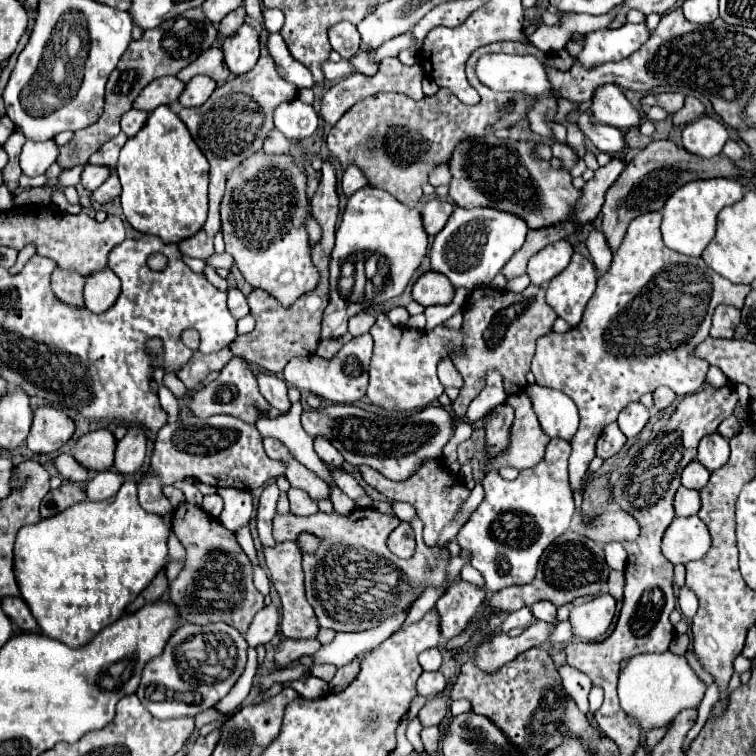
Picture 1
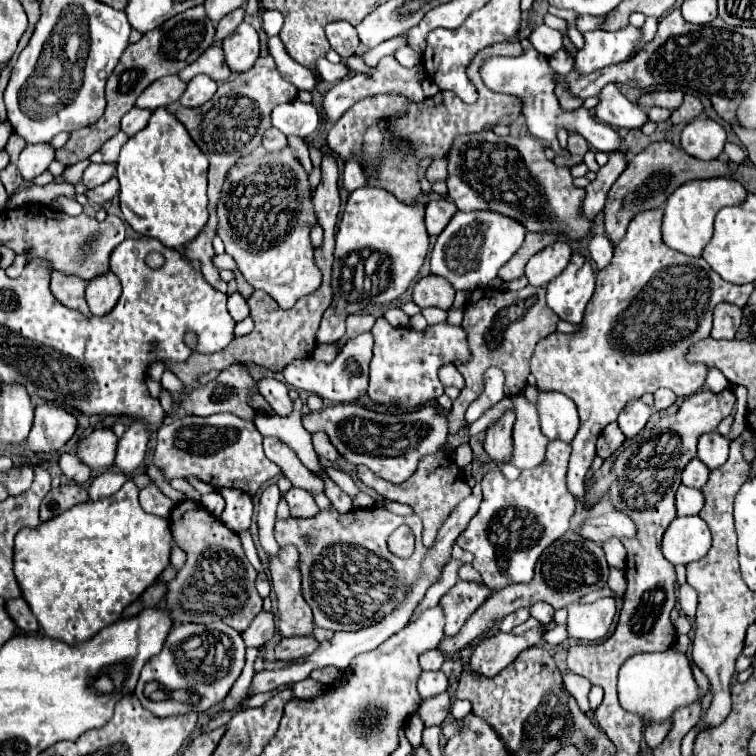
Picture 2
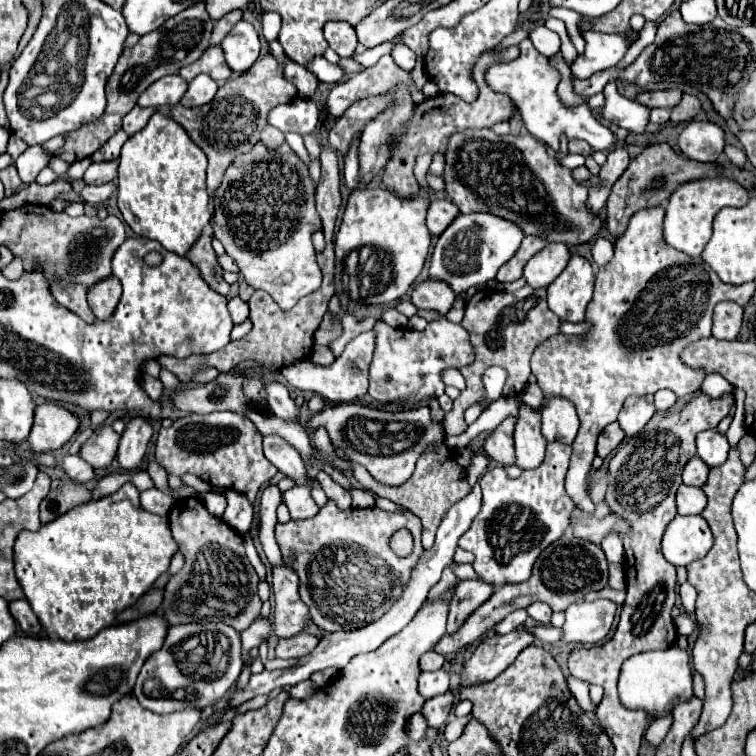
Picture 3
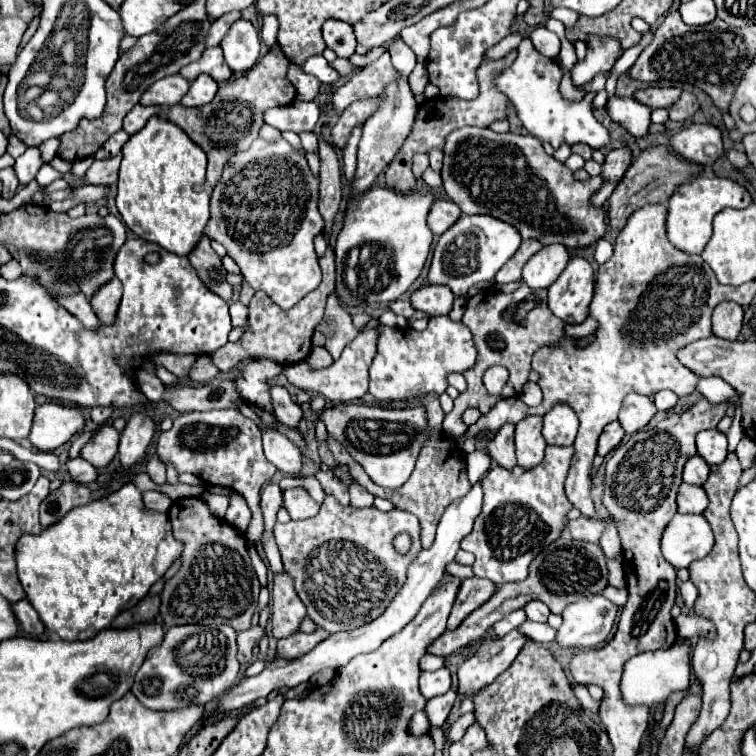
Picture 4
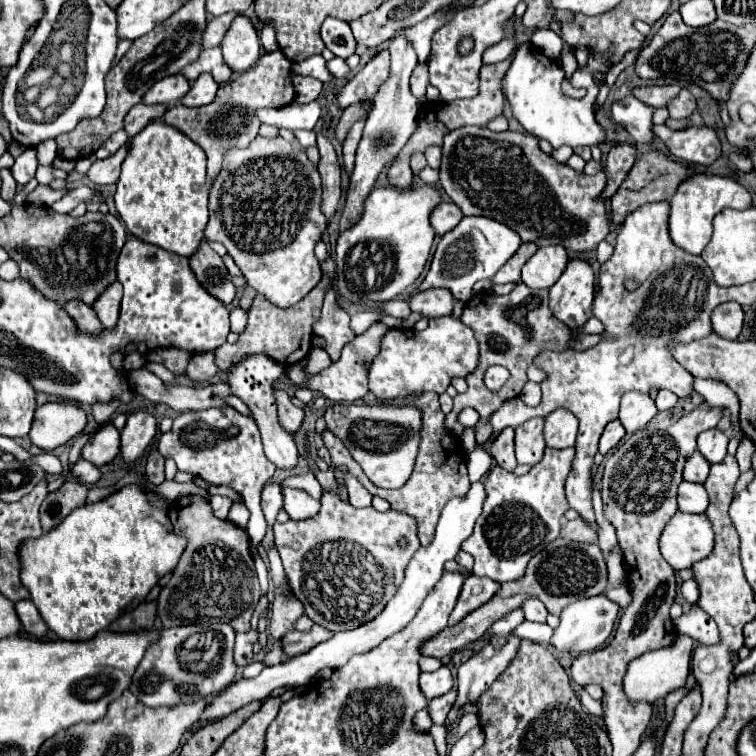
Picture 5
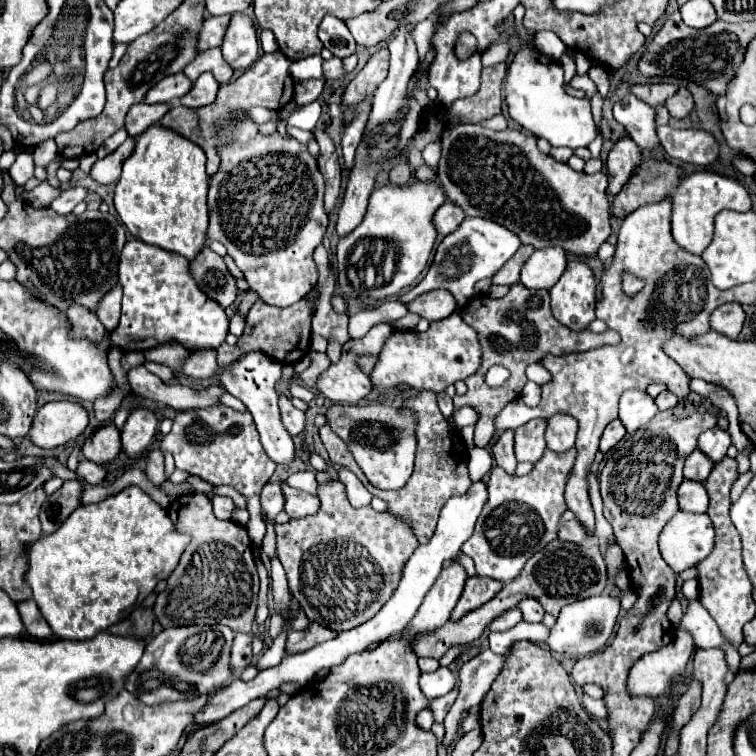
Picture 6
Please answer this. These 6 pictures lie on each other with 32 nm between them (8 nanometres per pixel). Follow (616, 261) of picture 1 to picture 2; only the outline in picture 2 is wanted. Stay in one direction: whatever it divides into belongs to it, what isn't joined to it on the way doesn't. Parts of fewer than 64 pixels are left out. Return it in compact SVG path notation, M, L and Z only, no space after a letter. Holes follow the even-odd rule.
M646 210L640 212L628 226L626 236L614 248L614 258L608 268L598 272L596 292L586 306L582 328L572 334L554 332L536 344L536 352L532 356L532 374L536 376L536 384L544 390L556 390L574 400L580 414L580 430L572 440L572 456L568 468L568 490L572 496L584 502L584 478L596 456L596 440L600 432L618 418L620 410L628 400L638 400L646 392L656 392L658 388L670 388L676 396L686 398L696 394L706 380L706 364L688 364L684 360L688 348L710 336L712 330L712 310L720 302L744 306L754 286L744 284L728 284L722 280L704 258L692 258L668 248L662 242L660 234L662 210Z

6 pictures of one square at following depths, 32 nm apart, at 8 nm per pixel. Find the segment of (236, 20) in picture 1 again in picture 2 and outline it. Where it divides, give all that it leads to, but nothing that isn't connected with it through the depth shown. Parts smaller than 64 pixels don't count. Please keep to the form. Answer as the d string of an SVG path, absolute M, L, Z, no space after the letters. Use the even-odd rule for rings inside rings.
M238 8L238 10L230 12L228 16L224 16L216 26L216 40L224 40L226 36L230 36L232 30L236 30L238 24L244 20L244 14L246 14L244 8Z

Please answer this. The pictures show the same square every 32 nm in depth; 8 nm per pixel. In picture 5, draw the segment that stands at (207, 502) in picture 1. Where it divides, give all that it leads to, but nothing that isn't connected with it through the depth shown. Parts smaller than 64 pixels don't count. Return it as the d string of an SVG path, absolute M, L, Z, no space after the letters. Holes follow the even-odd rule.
M206 496L206 498L208 498L208 502L210 502L212 510L214 510L214 516L224 520L228 516L228 510L232 506L232 500L226 498L226 496Z

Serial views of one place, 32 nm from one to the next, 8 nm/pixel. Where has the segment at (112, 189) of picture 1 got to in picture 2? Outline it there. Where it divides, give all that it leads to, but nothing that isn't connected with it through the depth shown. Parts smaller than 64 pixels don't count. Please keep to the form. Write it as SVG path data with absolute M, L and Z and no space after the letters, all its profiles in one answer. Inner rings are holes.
M112 176L112 180L104 182L102 186L96 186L96 188L92 188L92 190L88 190L88 192L86 192L86 196L88 196L88 200L90 200L90 202L106 204L106 202L110 202L118 192L120 192L118 178L116 178L116 176Z

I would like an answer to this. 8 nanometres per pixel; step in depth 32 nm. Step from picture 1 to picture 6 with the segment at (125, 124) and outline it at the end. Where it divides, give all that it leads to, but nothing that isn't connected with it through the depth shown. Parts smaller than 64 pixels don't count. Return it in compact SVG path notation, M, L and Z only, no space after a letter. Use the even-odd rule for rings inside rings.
M144 102L134 104L126 114L126 132L130 136L142 134L148 126L156 124L168 110L170 104L144 104Z

